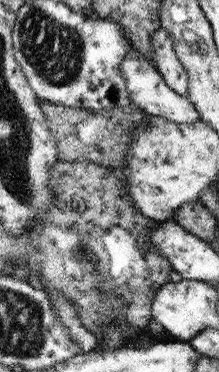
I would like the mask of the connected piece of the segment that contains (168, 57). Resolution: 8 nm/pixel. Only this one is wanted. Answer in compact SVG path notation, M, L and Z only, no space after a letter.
M163 28L151 36L153 63L164 76L165 82L181 96L189 97L187 72L174 50L174 38Z

